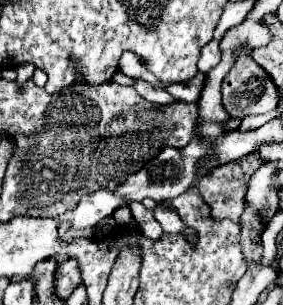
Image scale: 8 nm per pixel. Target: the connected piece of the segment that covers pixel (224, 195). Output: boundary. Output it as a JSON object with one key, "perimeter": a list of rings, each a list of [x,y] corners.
{"perimeter":[[[249,155],[239,163],[217,167],[211,171],[211,175],[205,175],[201,179],[199,195],[207,199],[211,217],[231,219],[239,225],[239,215],[243,215],[243,199],[247,195],[247,183],[263,163],[263,157]]]}

